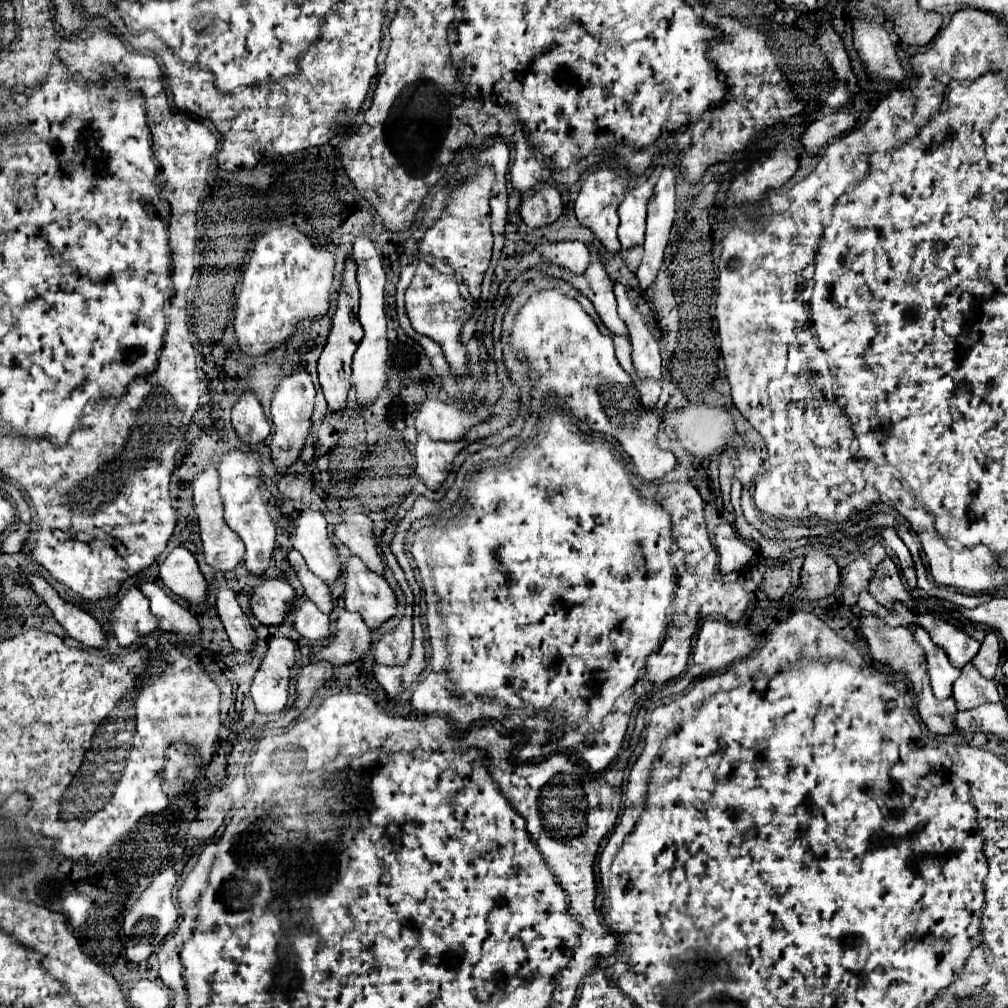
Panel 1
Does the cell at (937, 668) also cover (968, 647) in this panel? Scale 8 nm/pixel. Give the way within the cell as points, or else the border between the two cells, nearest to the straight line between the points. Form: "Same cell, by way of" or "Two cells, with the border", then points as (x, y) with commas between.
Two cells, with the border (918, 627), (925, 629), (930, 639), (946, 652), (951, 664), (956, 669), (961, 670)

